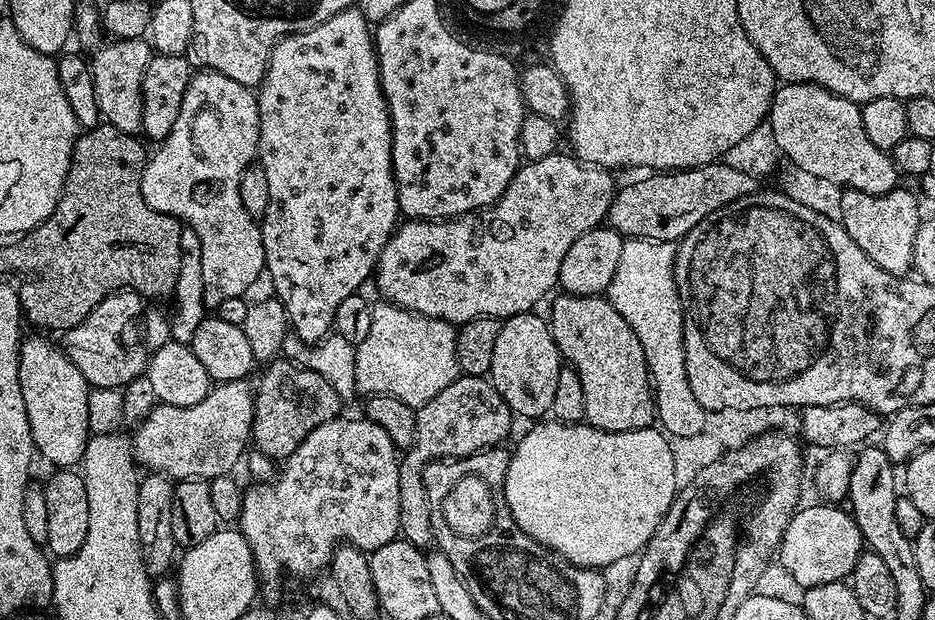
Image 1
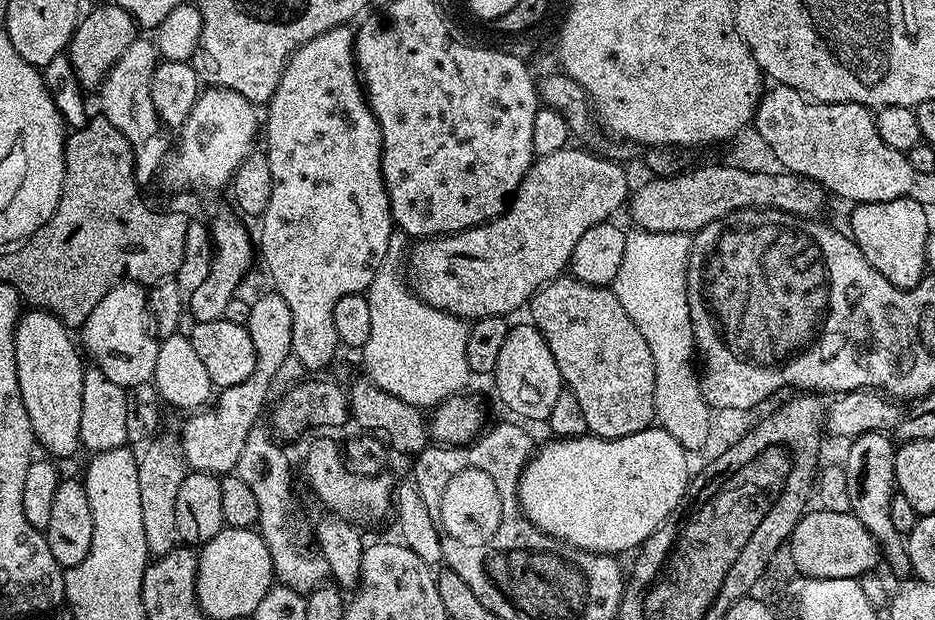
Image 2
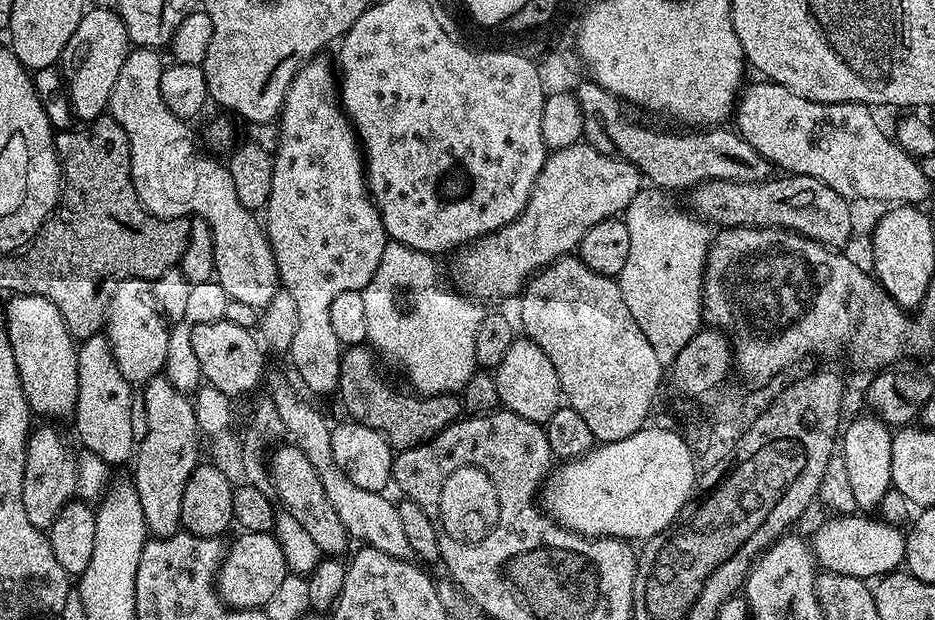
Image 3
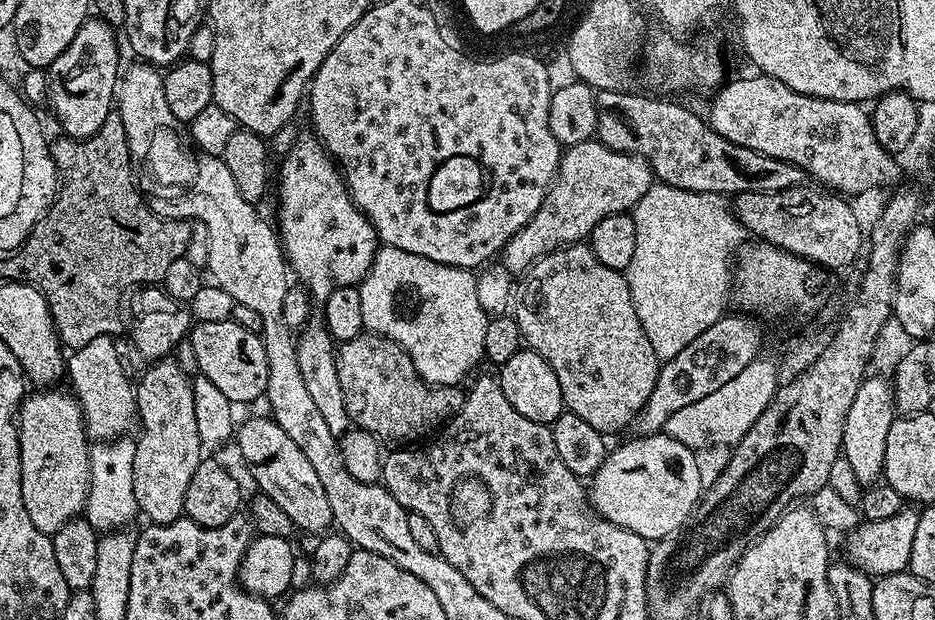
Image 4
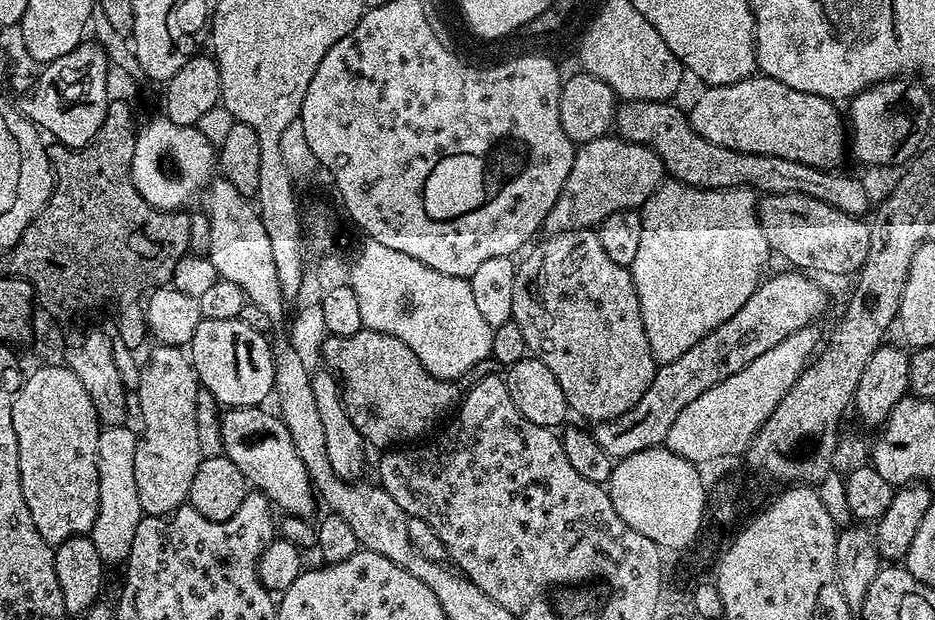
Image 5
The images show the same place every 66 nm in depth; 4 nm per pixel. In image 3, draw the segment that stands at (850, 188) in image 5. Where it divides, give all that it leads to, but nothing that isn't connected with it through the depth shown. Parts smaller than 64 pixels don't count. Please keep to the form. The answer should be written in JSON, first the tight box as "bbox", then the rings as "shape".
{"bbox":[574,78,774,194],"shape":[[[591,78],[581,79],[574,89],[574,95],[580,108],[584,112],[584,139],[583,143],[590,145],[598,154],[606,154],[610,158],[629,160],[641,177],[646,178],[651,187],[659,188],[668,194],[676,194],[685,190],[697,188],[708,180],[725,180],[726,182],[762,182],[773,175],[774,165],[769,162],[750,142],[740,137],[740,133],[728,126],[704,126],[699,130],[680,130],[671,132],[664,128],[659,132],[652,124],[643,124],[635,116],[633,109],[624,101],[610,94],[602,86],[598,86]]]}

